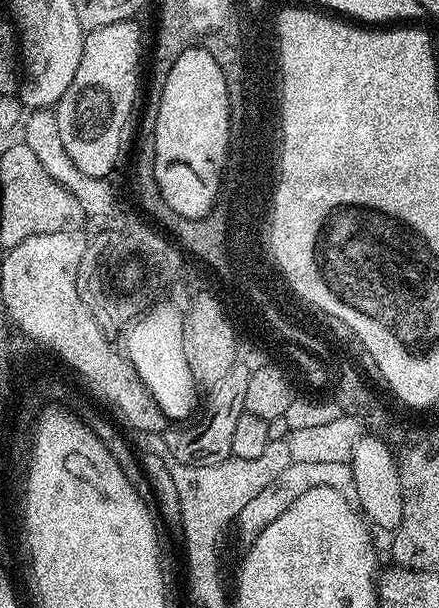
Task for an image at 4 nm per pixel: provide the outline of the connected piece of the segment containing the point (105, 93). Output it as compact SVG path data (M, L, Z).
M131 19L89 30L82 42L76 79L72 79L68 91L53 106L64 151L68 151L68 159L72 159L84 175L106 179L118 165L122 140L138 97L138 64L142 61L142 33L138 23Z

